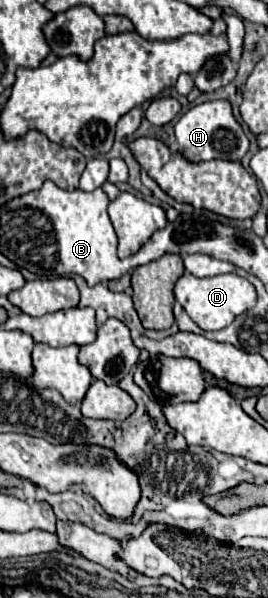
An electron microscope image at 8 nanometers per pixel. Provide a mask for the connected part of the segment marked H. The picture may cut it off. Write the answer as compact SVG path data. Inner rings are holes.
M206 101L202 105L188 109L174 125L174 135L178 141L178 151L188 161L210 161L210 159L240 161L248 151L248 137L234 119L228 101Z

